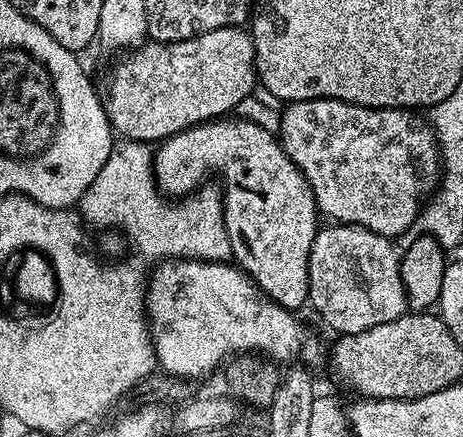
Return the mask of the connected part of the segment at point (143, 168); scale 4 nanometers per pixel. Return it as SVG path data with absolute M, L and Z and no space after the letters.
M122 141L115 146L114 150L110 152L108 161L104 161L104 169L100 169L100 173L96 173L96 177L92 181L92 185L88 185L88 189L82 194L81 199L78 200L77 210L82 210L82 215L90 223L95 223L98 227L108 227L104 229L120 229L116 227L123 227L125 238L143 255L146 259L154 259L153 261L165 261L168 259L205 259L208 263L224 263L231 258L230 253L230 238L228 237L228 229L226 228L226 208L224 206L224 195L221 190L218 191L214 187L206 187L202 185L193 193L179 198L177 201L171 201L167 196L163 195L158 189L158 184L154 181L154 156L151 148L145 143L136 143L133 141Z

